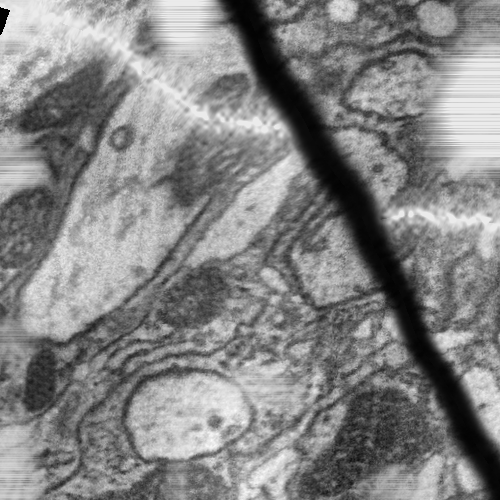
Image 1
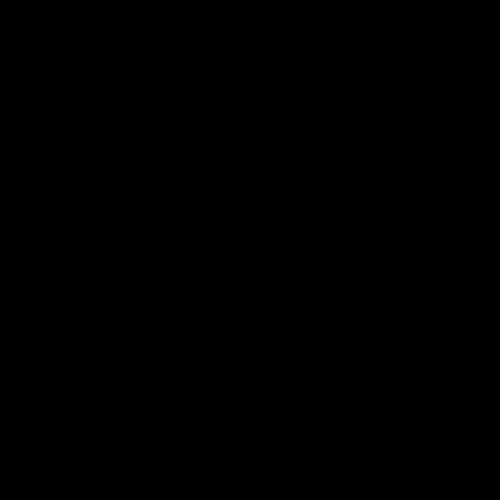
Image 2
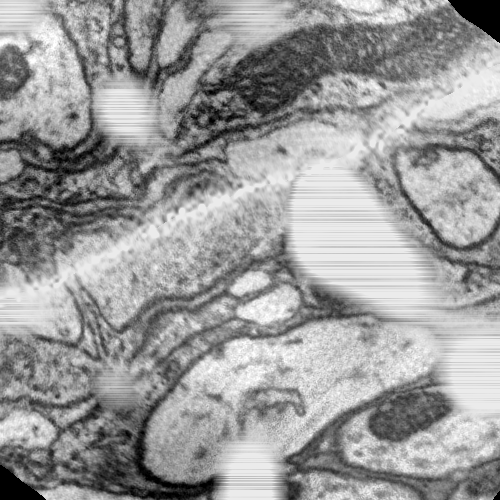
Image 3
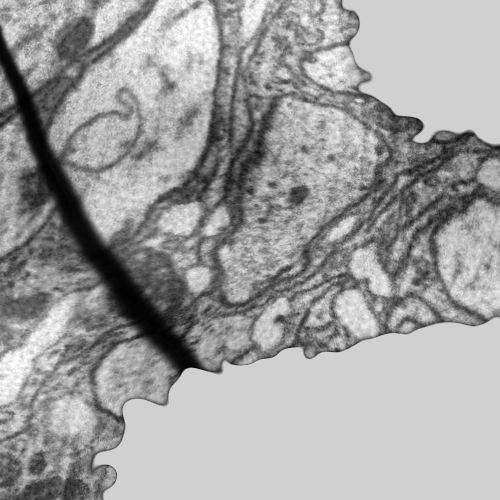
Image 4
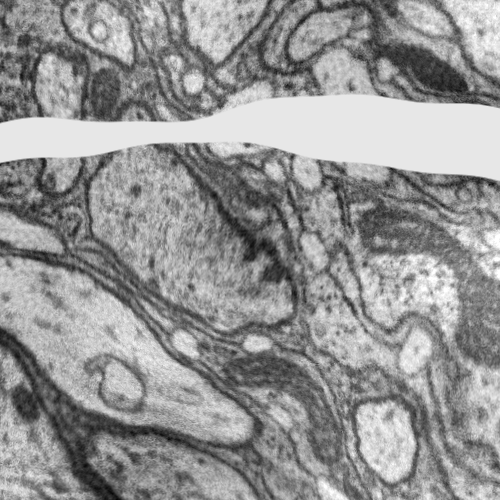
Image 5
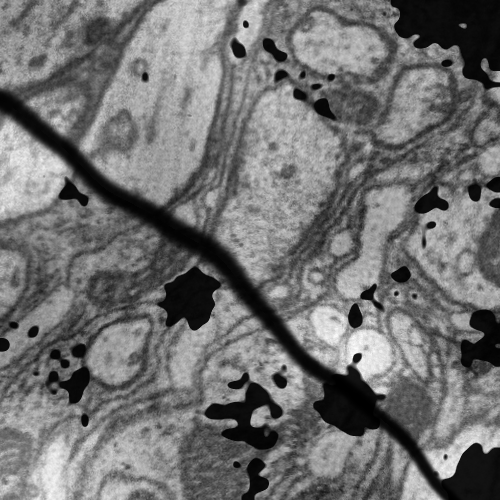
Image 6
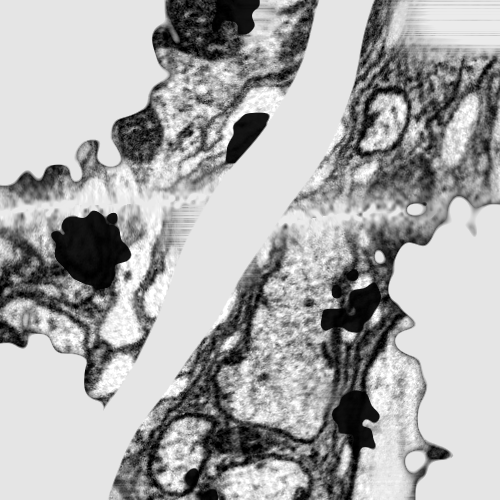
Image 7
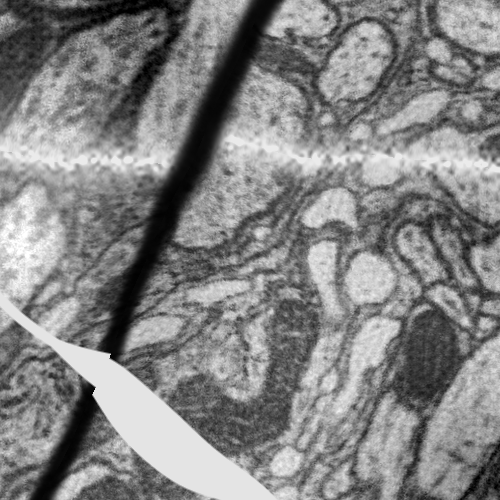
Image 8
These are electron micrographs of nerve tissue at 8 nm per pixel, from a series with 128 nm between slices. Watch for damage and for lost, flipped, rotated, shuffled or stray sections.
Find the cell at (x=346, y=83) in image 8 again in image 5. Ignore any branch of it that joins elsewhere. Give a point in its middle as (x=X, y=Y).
(x=78, y=13)

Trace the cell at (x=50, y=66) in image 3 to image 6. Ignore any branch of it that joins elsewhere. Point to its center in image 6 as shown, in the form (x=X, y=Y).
(x=496, y=221)

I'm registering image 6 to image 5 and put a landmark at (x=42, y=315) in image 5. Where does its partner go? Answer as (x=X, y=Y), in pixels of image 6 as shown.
(x=172, y=43)

